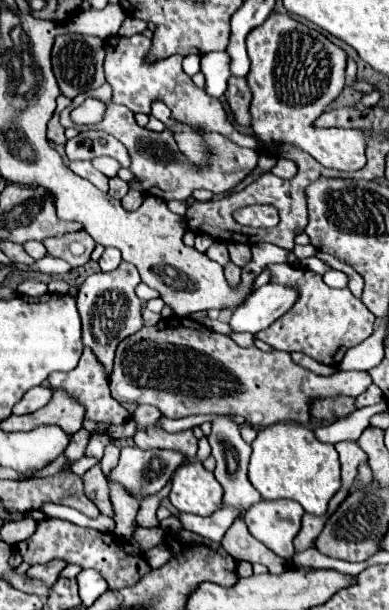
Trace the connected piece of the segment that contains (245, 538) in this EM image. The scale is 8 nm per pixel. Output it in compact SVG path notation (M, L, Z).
M236 518L234 524L228 528L228 532L224 534L222 546L236 560L248 560L248 562L264 564L270 570L270 574L282 574L286 570L286 560L280 558L278 554L274 554L262 542L258 542L248 532L248 526L240 518Z

